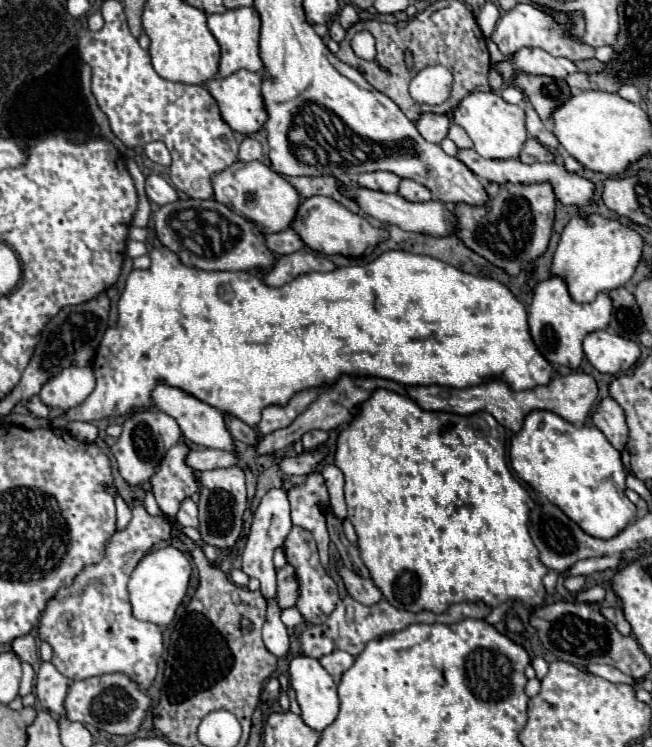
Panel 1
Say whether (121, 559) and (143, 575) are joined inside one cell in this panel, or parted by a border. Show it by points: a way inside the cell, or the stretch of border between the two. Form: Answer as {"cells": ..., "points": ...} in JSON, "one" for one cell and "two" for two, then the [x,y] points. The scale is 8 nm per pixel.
{"cells":"two","points":[[150,551],[138,562],[136,569],[130,576],[127,589],[132,614],[138,620],[157,624],[163,629]]}

